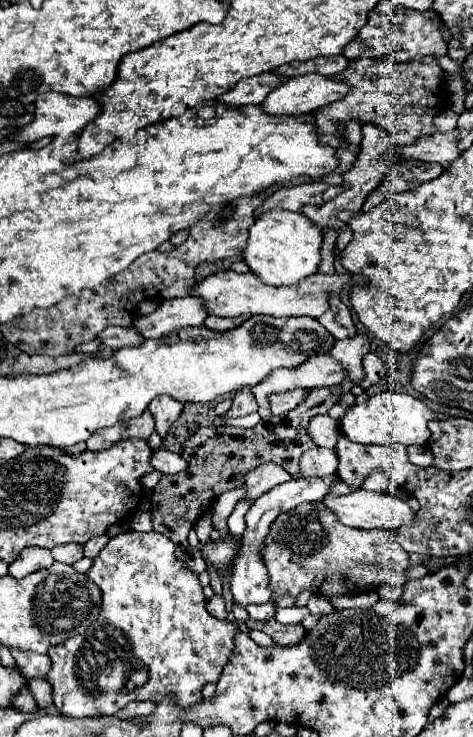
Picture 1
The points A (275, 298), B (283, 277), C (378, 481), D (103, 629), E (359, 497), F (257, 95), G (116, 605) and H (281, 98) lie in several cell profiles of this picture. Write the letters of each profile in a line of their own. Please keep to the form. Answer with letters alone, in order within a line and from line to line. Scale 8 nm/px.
A
B
C
D G
E
F
H

